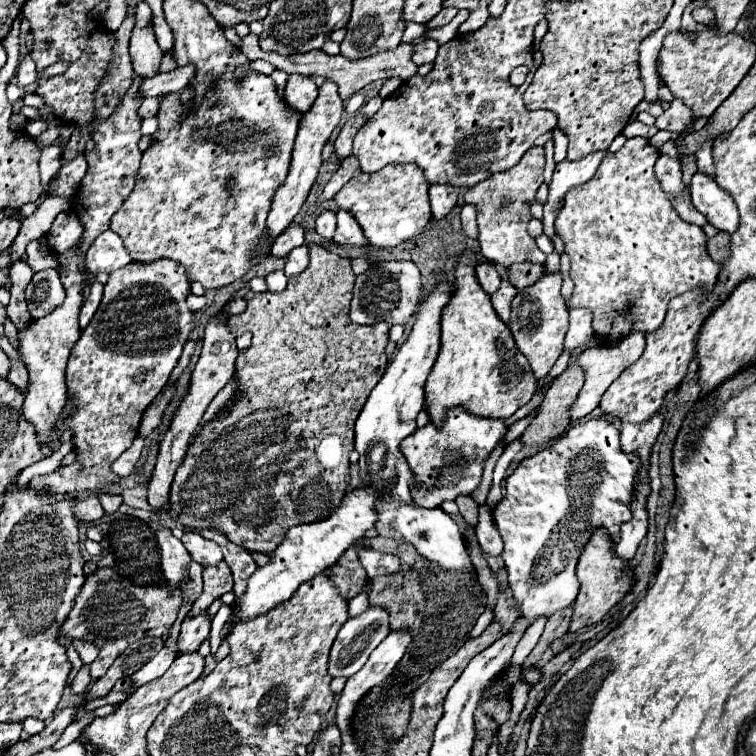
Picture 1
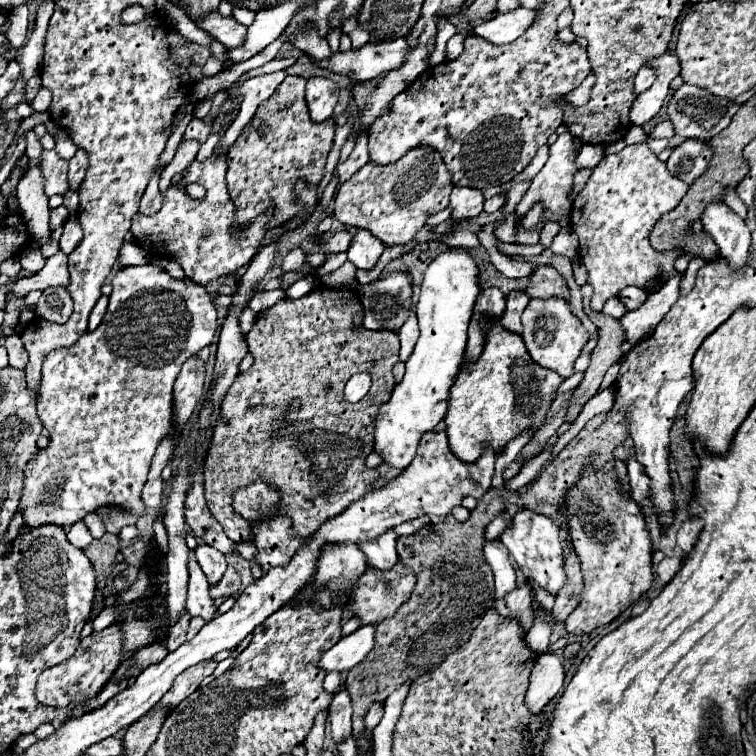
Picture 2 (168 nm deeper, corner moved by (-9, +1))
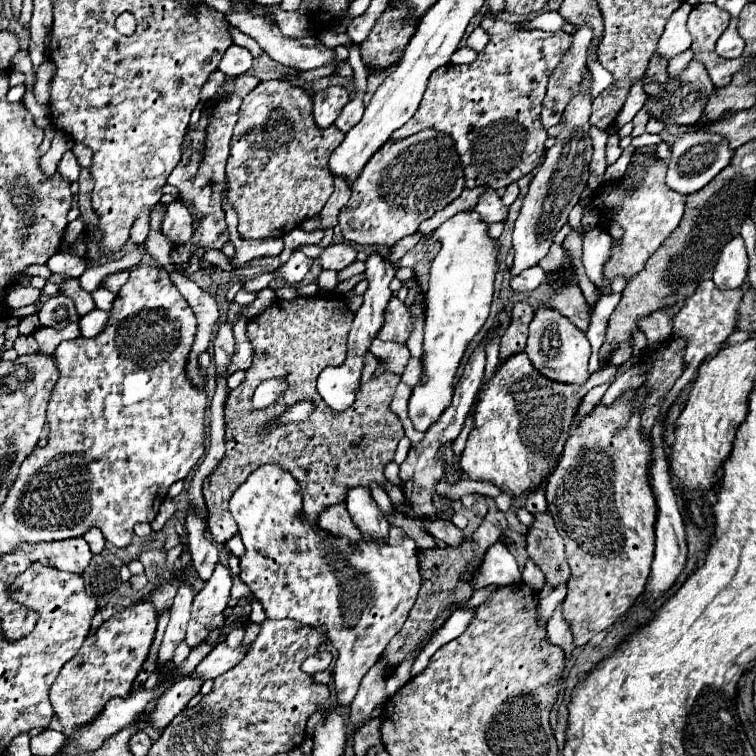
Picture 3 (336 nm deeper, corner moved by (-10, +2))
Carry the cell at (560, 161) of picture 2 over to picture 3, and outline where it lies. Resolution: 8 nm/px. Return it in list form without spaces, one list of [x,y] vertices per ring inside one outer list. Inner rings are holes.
[[[587,71],[583,77],[583,83],[579,87],[579,93],[569,101],[561,121],[563,121],[563,129],[559,131],[559,135],[555,137],[555,145],[551,149],[547,149],[545,159],[539,167],[539,171],[535,173],[531,185],[529,185],[529,193],[523,201],[523,209],[515,221],[515,229],[513,229],[513,265],[509,269],[509,273],[515,277],[521,271],[525,271],[527,267],[537,265],[547,253],[549,247],[553,245],[555,235],[559,233],[559,229],[563,225],[567,225],[569,213],[571,209],[579,203],[579,195],[581,191],[587,187],[587,177],[589,177],[589,163],[591,163],[591,137],[589,137],[589,117],[591,117],[591,73]]]

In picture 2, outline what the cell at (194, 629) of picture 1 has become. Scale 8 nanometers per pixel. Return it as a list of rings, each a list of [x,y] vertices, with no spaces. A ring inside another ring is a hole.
[[[190,552],[188,558],[188,570],[190,570],[190,580],[188,580],[188,600],[186,600],[186,608],[190,612],[190,616],[198,616],[206,622],[210,622],[212,618],[216,618],[216,604],[208,594],[208,580],[204,576],[204,572],[200,570],[194,552]]]

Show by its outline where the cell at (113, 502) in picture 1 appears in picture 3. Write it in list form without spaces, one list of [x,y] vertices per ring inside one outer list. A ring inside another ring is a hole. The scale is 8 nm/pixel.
[[[89,529],[85,535],[83,535],[83,539],[89,543],[89,547],[91,547],[91,553],[95,555],[95,553],[101,553],[103,549],[105,549],[105,539],[103,539],[103,535],[101,535],[101,531],[99,529]]]

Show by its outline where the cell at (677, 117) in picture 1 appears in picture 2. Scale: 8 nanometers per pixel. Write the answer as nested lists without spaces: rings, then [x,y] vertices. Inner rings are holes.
[[[682,84],[672,100],[666,106],[668,118],[674,124],[674,132],[682,138],[692,138],[692,140],[708,140],[712,136],[716,136],[720,130],[724,130],[730,124],[730,118],[738,112],[740,104],[726,100],[726,98],[716,98],[710,92],[698,88],[698,86],[690,86],[690,84]]]

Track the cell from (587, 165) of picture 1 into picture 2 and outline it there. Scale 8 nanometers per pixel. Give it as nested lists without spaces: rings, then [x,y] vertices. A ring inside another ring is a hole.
[[[584,144],[576,156],[578,168],[594,168],[604,156],[604,146],[588,146]]]

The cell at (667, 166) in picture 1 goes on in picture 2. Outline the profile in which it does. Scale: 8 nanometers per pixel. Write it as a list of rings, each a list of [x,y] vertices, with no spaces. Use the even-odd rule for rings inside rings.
[[[684,140],[680,146],[674,148],[672,156],[668,158],[668,170],[678,172],[678,178],[696,178],[698,172],[704,172],[712,158],[712,150],[700,140]]]

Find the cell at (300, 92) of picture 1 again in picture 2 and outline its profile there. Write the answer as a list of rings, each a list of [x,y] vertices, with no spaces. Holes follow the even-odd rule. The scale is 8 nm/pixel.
[[[322,76],[308,78],[306,104],[308,104],[312,120],[316,122],[328,120],[336,102],[338,102],[338,86],[332,80]]]

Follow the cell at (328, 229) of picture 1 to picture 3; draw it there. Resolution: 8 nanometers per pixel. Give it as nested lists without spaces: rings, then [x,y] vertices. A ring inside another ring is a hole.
[[[301,245],[297,247],[297,251],[313,257],[331,271],[341,271],[357,261],[357,251],[351,245],[329,245],[327,249],[321,249],[319,245]]]

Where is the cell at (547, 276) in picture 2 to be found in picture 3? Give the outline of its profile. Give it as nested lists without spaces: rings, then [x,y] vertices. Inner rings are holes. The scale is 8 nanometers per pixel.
[[[567,285],[563,289],[555,289],[551,295],[551,305],[559,313],[563,313],[563,317],[567,317],[575,327],[579,327],[583,333],[587,333],[587,329],[591,325],[591,315],[589,315],[587,301],[579,287]]]

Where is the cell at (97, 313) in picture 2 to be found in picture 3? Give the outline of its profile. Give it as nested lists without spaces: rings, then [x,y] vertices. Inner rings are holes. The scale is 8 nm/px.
[[[93,309],[89,315],[81,317],[81,321],[79,321],[81,335],[87,337],[87,339],[99,335],[103,331],[103,327],[107,325],[107,317],[109,317],[109,313],[101,311],[101,309]]]

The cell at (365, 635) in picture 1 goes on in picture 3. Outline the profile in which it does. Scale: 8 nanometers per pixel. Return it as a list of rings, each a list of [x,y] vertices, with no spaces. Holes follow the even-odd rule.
[[[321,651],[317,655],[311,655],[303,661],[301,665],[301,671],[305,671],[307,675],[313,675],[313,673],[319,673],[319,671],[325,671],[331,663],[331,653],[329,651]]]

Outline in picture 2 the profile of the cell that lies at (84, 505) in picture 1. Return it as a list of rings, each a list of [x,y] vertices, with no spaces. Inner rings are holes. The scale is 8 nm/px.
[[[80,520],[78,524],[72,524],[72,526],[68,528],[68,540],[70,540],[74,546],[78,546],[78,548],[86,548],[86,546],[90,544],[90,540],[94,540],[94,538],[92,538],[88,526]]]

